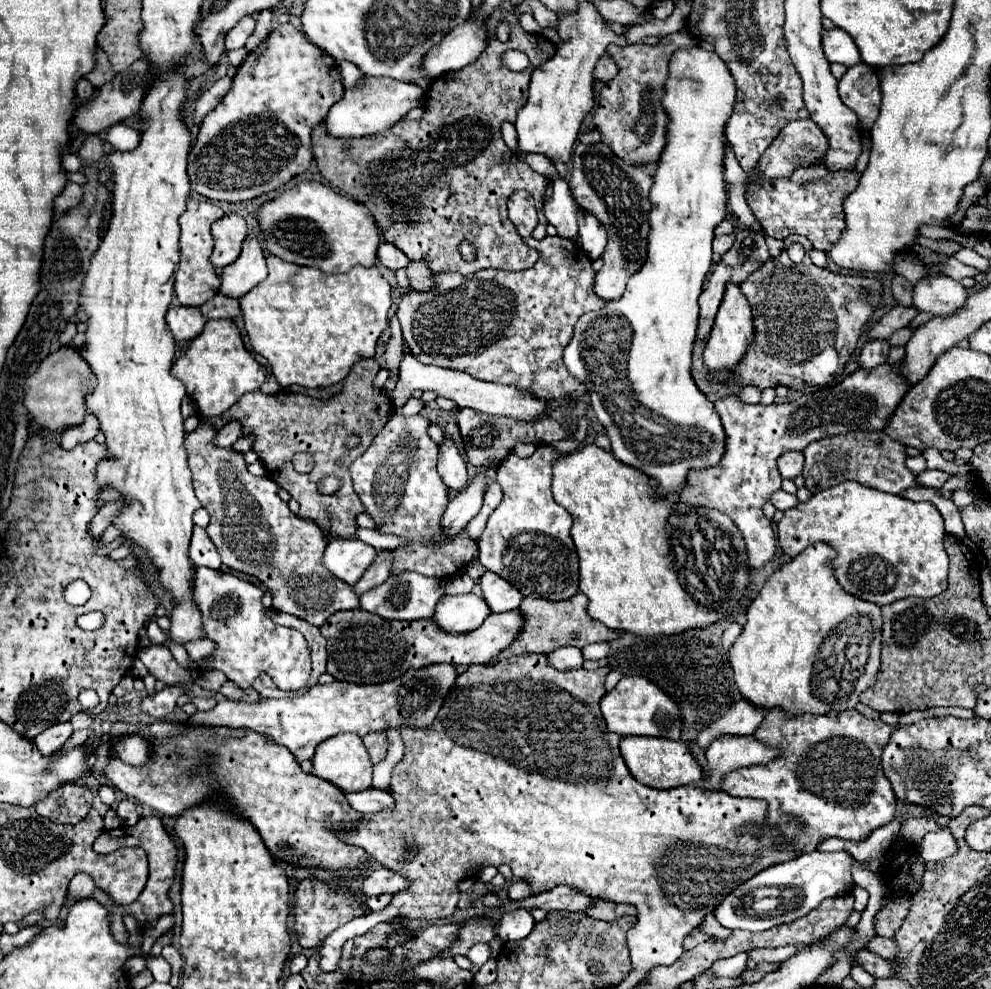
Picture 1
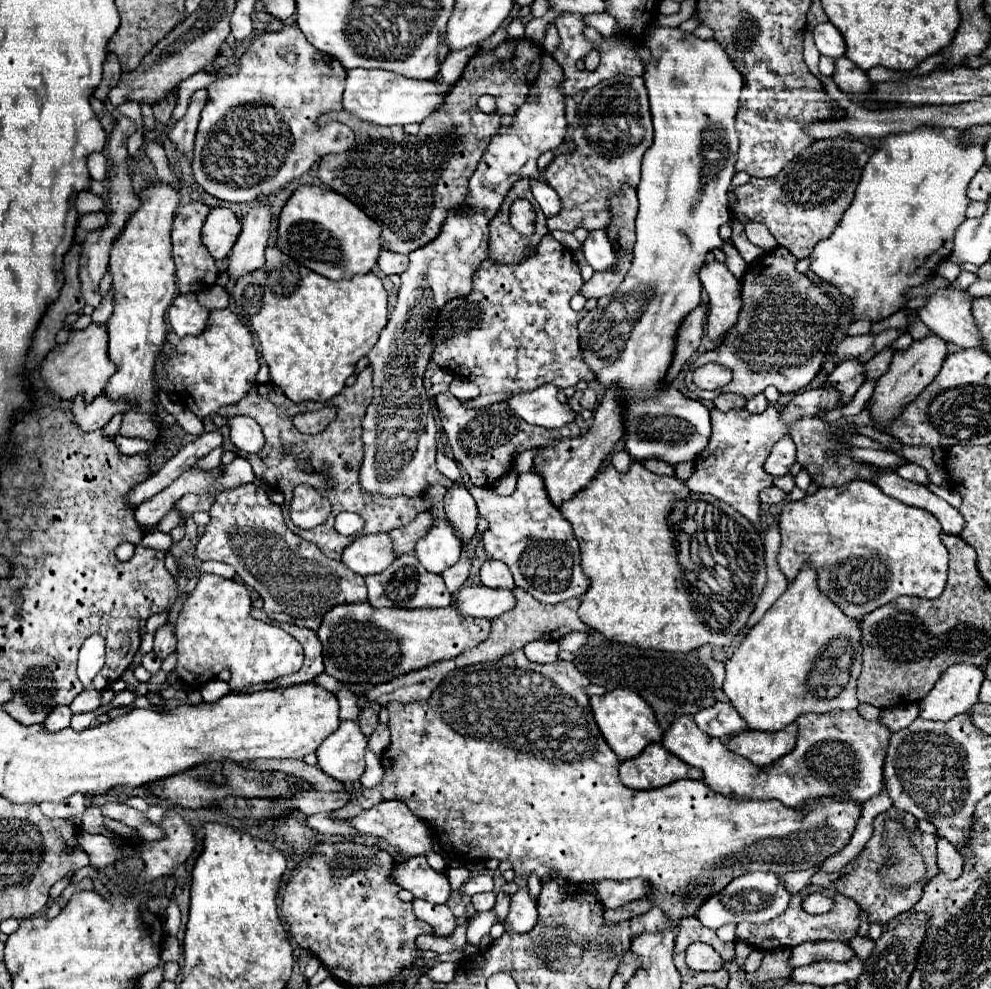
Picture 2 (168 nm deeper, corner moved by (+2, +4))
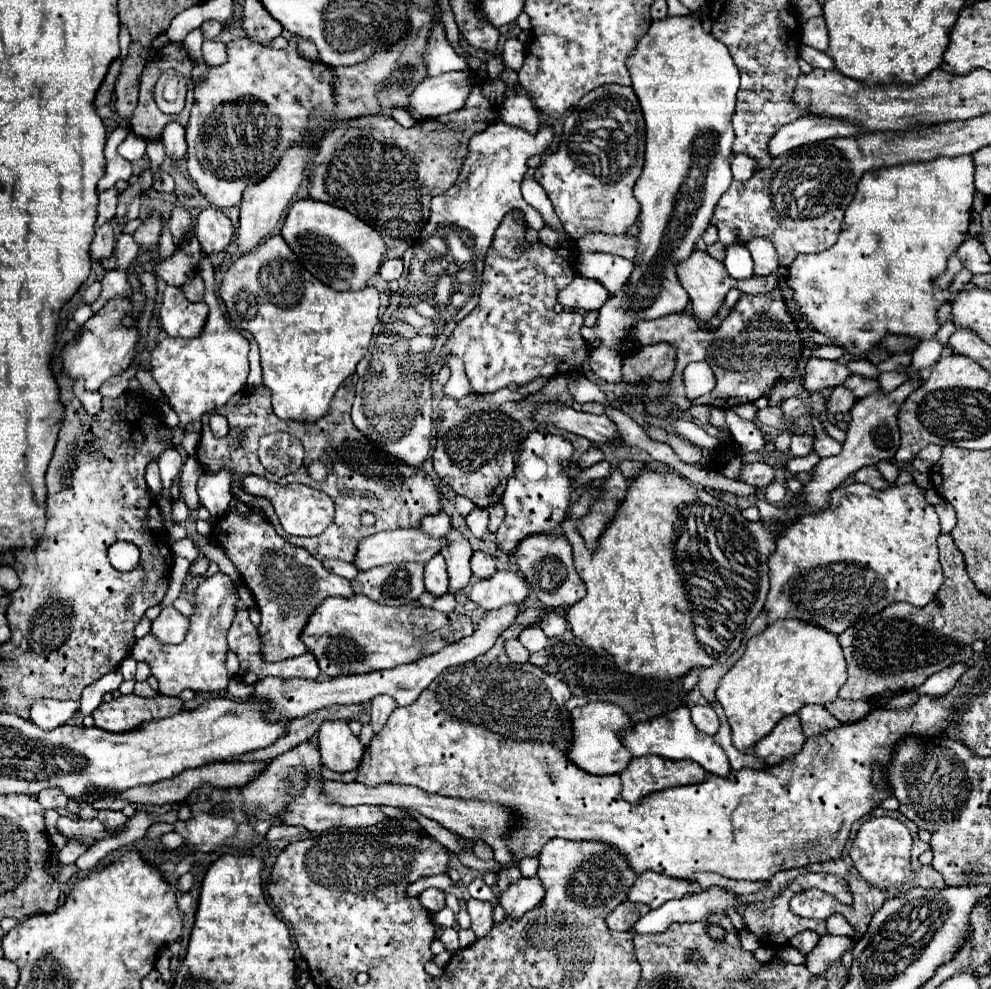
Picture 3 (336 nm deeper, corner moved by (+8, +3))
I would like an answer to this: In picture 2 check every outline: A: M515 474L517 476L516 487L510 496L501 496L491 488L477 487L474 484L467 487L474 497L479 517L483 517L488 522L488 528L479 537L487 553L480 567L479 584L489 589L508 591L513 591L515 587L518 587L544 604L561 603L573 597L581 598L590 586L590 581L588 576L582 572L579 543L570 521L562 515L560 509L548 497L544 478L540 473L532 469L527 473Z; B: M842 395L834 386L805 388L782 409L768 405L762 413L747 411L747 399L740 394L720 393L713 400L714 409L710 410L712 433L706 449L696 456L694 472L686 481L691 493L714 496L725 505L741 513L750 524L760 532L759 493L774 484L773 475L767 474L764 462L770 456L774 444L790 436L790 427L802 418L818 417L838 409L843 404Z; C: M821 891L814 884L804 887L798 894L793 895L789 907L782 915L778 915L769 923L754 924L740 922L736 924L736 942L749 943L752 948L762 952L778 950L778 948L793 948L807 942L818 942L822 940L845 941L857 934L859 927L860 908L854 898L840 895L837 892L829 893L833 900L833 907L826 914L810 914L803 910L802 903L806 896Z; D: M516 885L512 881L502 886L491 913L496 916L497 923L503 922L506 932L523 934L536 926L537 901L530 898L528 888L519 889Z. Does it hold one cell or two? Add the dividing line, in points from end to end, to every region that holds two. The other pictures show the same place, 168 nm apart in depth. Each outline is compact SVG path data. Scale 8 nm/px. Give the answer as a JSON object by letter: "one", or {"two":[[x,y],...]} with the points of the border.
{"A":{"two":[[486,557],[501,560],[509,570],[515,586]]},"B":{"two":[[714,408],[722,411],[744,408]]},"C":"one","D":{"two":[[519,889],[509,898],[508,910],[503,922]]}}

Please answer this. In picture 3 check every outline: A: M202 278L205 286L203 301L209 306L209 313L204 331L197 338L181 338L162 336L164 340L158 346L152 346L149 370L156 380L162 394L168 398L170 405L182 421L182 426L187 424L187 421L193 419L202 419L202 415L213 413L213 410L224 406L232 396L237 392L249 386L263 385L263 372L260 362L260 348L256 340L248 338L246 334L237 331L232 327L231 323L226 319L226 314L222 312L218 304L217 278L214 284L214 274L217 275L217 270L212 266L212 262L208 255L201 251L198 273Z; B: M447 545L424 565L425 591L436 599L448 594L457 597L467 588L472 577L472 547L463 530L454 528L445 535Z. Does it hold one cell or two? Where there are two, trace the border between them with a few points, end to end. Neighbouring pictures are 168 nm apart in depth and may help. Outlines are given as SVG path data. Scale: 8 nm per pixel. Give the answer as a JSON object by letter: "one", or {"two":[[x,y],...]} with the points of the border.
{"A":{"two":[[250,338],[248,340],[250,347],[247,352],[249,370],[245,378],[247,384]]},"B":{"two":[[441,554],[447,573],[447,591]]}}

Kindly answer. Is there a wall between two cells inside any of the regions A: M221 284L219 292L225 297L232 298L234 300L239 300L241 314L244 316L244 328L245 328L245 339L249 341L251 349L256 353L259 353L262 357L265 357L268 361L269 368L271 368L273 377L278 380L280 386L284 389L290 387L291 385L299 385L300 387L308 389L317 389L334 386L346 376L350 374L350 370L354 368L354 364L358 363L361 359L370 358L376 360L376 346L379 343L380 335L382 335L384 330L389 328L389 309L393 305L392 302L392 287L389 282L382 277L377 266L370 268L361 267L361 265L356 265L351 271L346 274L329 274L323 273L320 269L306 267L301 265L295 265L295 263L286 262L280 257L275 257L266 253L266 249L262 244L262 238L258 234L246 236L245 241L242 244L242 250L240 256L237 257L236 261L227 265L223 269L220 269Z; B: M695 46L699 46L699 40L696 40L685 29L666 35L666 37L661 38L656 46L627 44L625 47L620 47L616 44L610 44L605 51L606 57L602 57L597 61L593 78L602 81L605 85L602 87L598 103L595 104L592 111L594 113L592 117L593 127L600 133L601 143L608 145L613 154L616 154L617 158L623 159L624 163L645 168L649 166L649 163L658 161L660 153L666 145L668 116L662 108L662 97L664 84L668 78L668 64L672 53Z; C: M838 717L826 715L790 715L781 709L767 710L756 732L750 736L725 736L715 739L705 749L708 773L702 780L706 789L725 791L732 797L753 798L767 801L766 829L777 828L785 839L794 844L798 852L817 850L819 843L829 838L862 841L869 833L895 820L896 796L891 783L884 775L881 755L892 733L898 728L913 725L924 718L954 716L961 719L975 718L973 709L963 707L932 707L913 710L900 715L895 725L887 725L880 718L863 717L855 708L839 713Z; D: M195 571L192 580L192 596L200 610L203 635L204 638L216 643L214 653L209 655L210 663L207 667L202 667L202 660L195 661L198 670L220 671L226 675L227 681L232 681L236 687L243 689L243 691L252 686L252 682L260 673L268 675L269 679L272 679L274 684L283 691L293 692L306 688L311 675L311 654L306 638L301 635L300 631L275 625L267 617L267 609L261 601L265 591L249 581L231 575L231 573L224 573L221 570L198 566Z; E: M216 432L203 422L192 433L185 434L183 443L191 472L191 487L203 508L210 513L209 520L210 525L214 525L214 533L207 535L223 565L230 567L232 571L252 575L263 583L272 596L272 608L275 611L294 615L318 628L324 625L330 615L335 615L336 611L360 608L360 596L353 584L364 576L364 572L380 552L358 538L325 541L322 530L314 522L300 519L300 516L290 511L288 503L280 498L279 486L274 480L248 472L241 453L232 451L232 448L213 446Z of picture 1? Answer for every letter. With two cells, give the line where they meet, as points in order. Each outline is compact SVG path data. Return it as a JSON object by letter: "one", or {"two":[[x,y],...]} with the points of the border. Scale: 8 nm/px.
{"A":{"two":[[267,253],[265,259],[268,269],[267,276],[238,299]]},"B":{"two":[[606,57],[611,57],[614,60],[617,72],[605,84]]},"C":{"two":[[753,735],[780,753],[769,762],[740,766],[728,771],[720,779],[719,789]]},"D":"one","E":{"two":[[327,542],[321,562],[338,578],[352,585]]}}

